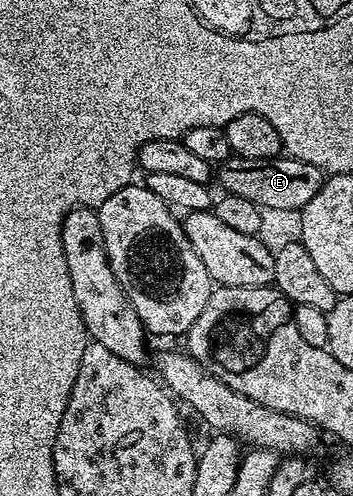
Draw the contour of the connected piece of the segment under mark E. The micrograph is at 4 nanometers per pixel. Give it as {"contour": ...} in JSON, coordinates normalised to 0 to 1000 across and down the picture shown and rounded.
{"contour":[[[666,313],[635,323],[609,343],[606,357],[623,363],[635,389],[686,393],[686,401],[708,401],[708,409],[737,415],[739,423],[796,421],[816,429],[847,425],[901,393],[918,373],[924,351],[915,341],[878,329],[856,329],[844,321],[796,313],[765,321],[697,321]]]}

